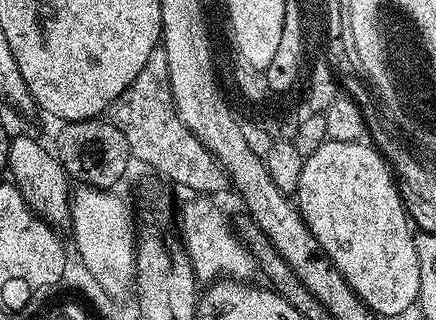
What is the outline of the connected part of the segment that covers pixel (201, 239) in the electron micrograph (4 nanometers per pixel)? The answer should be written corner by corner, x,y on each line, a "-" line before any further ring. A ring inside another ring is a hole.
190,198
190,201
182,208
182,232
180,228
180,239
186,245
186,252
190,255
190,261
194,267
194,274
202,282
217,282
223,278
241,280
243,282
255,275
256,265
252,254
242,243
242,237
238,235
232,220
229,220
210,198

